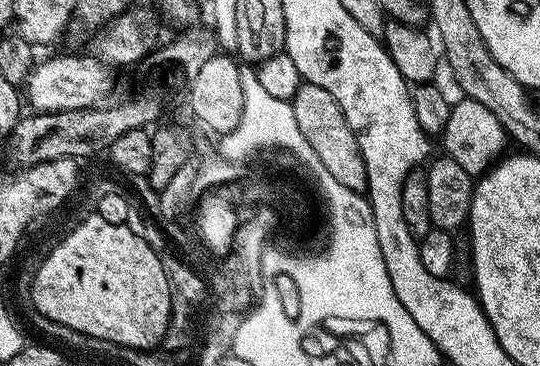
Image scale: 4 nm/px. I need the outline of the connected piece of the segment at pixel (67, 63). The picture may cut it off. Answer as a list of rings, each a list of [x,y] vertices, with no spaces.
[[[93,54],[58,55],[55,59],[35,62],[24,84],[24,99],[35,112],[67,111],[81,107],[97,107],[114,87],[115,72]]]

